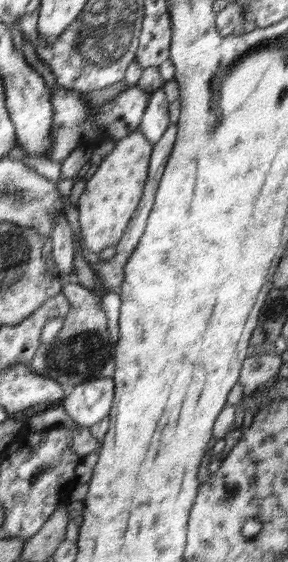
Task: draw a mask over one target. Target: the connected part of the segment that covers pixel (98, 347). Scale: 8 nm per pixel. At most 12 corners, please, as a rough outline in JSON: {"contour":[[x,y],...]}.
{"contour":[[66,284],[59,334],[27,369],[70,394],[113,378],[103,296]]}

